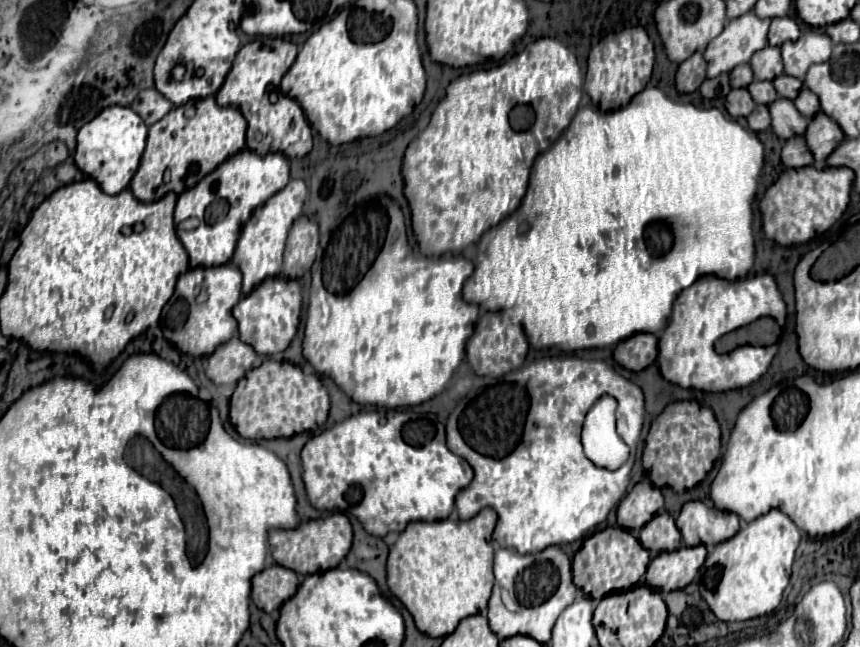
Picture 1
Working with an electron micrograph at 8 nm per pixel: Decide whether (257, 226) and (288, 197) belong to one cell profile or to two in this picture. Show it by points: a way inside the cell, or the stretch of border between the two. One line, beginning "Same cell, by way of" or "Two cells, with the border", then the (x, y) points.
Same cell, by way of (265, 216)

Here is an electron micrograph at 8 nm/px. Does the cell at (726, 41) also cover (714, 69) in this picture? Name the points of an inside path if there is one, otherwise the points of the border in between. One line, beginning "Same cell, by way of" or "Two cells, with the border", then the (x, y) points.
Same cell, by way of (728, 57)

